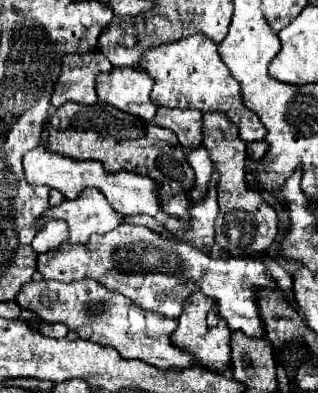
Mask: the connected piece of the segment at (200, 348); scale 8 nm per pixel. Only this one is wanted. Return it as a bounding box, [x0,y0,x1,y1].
[173,289,231,367]

